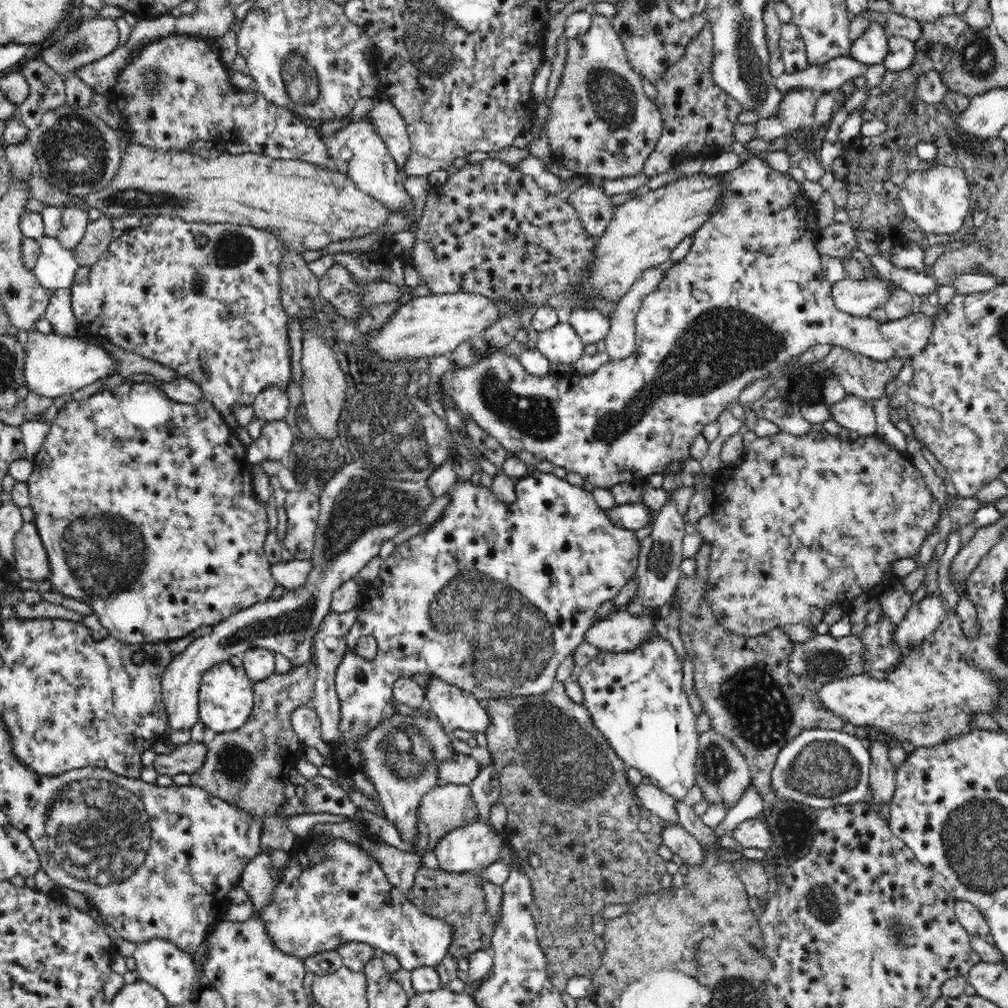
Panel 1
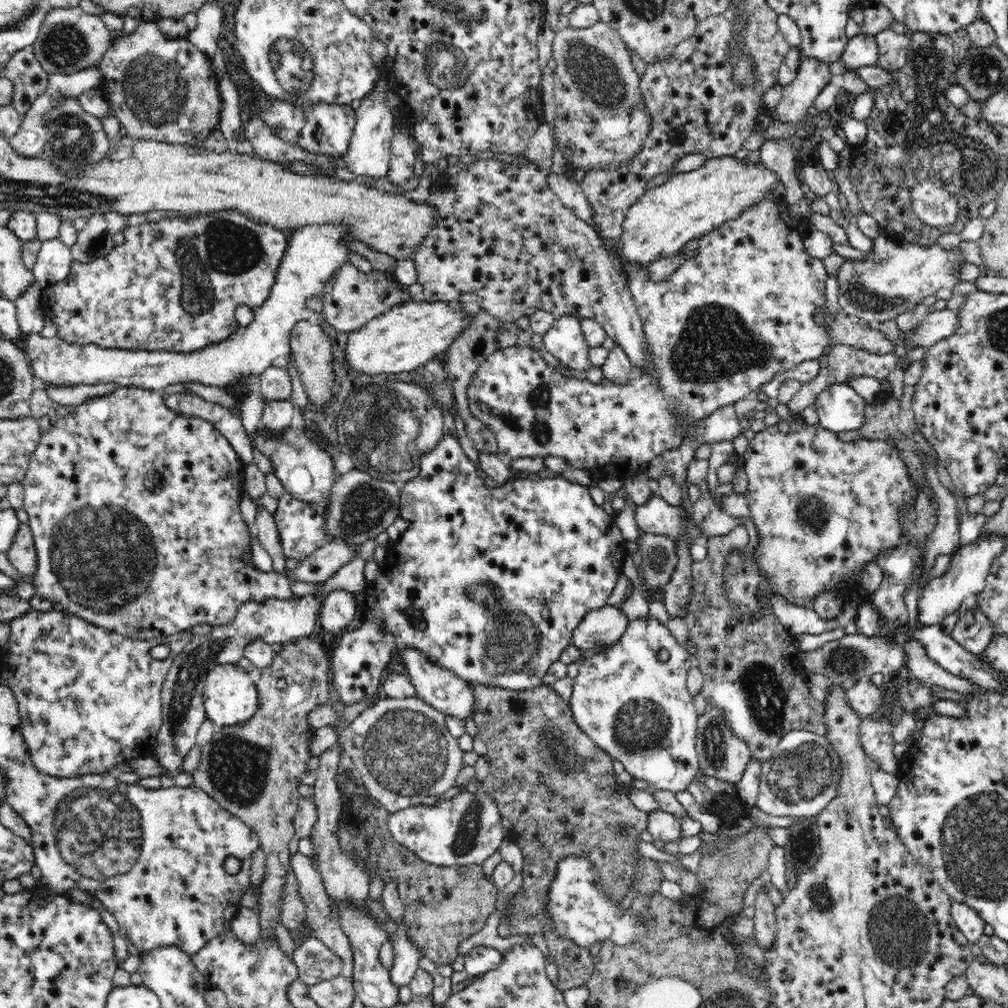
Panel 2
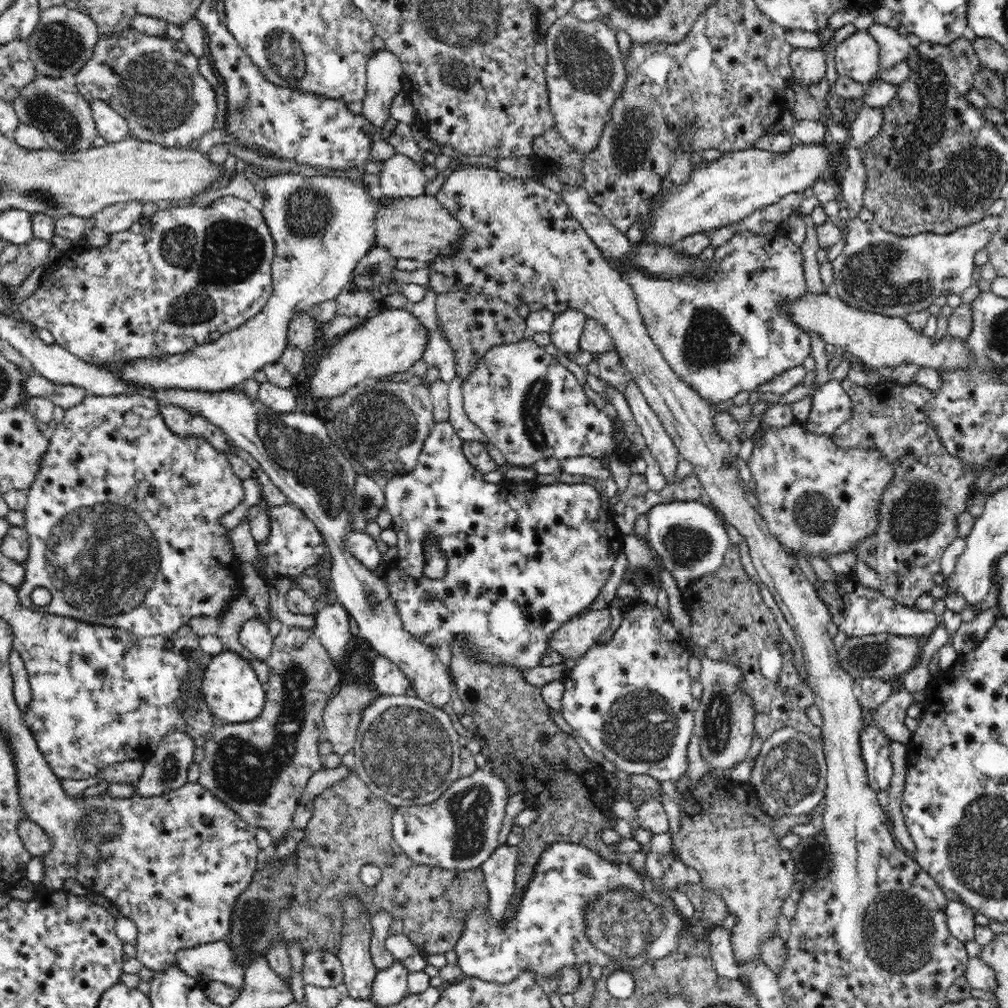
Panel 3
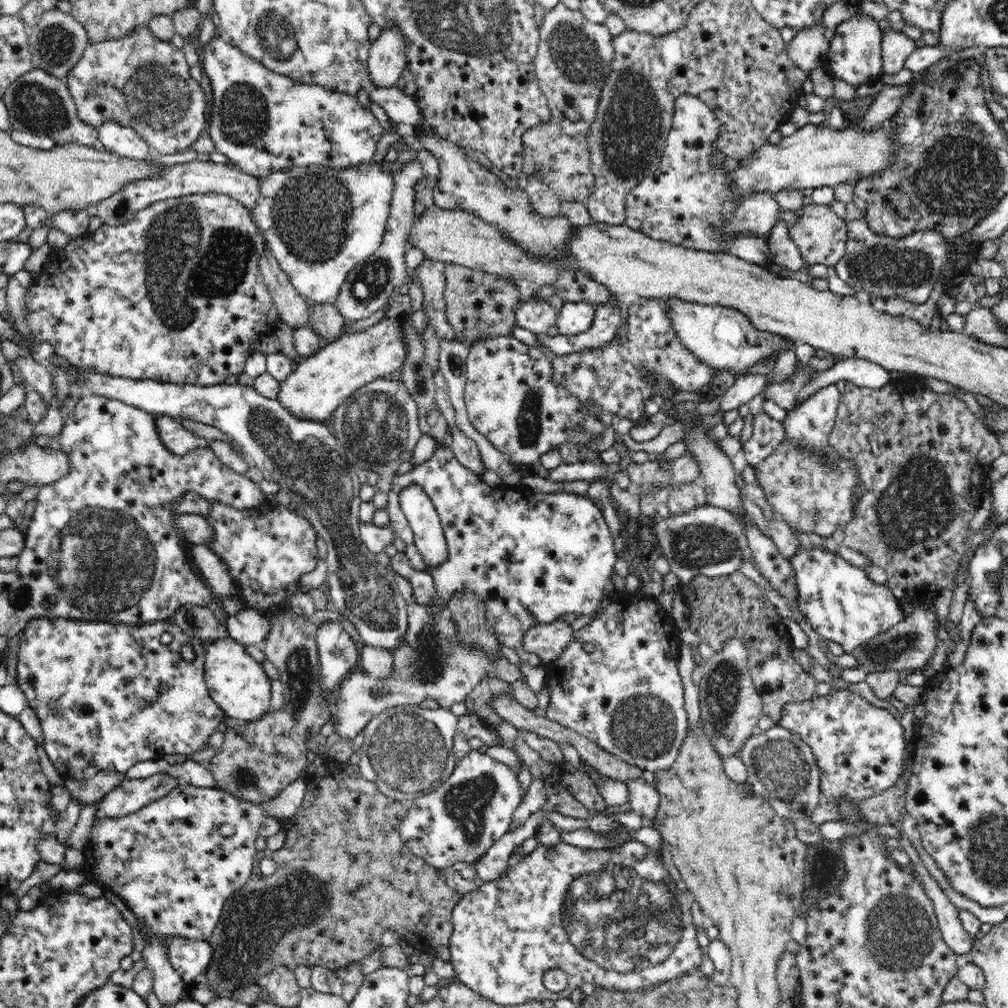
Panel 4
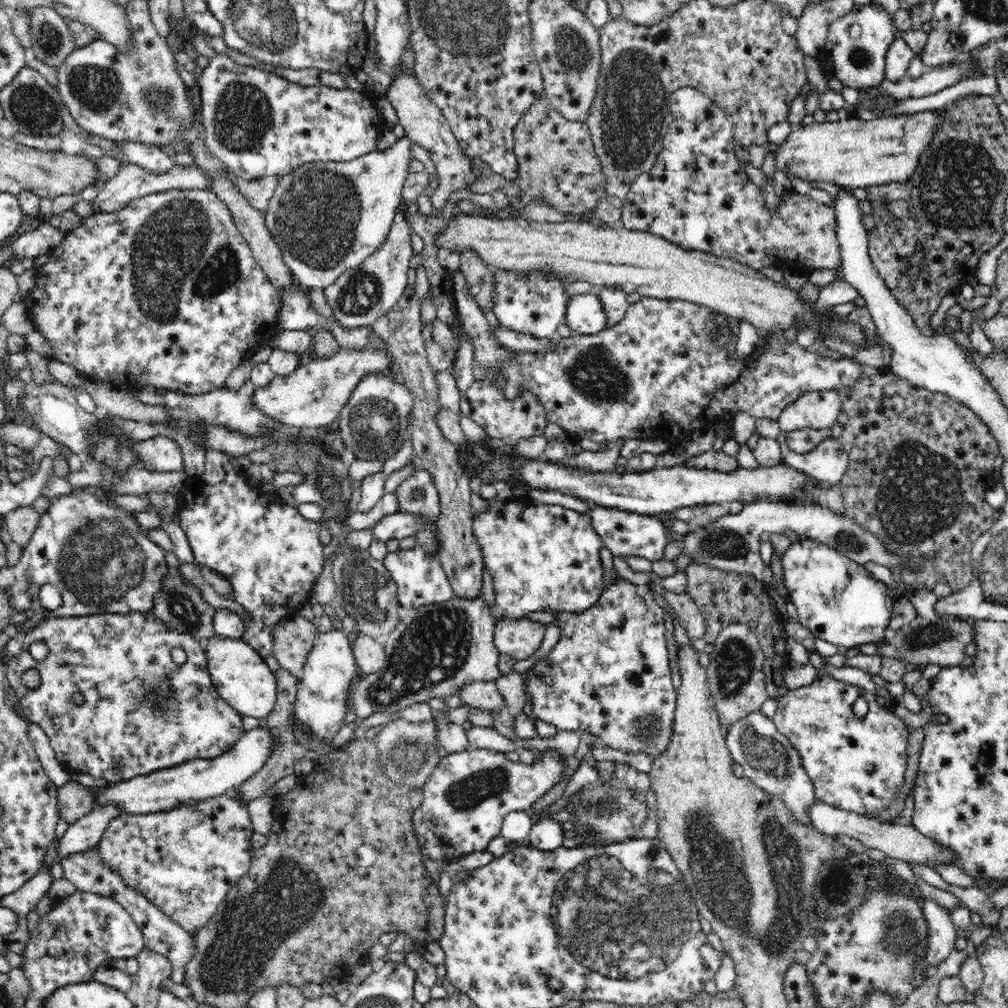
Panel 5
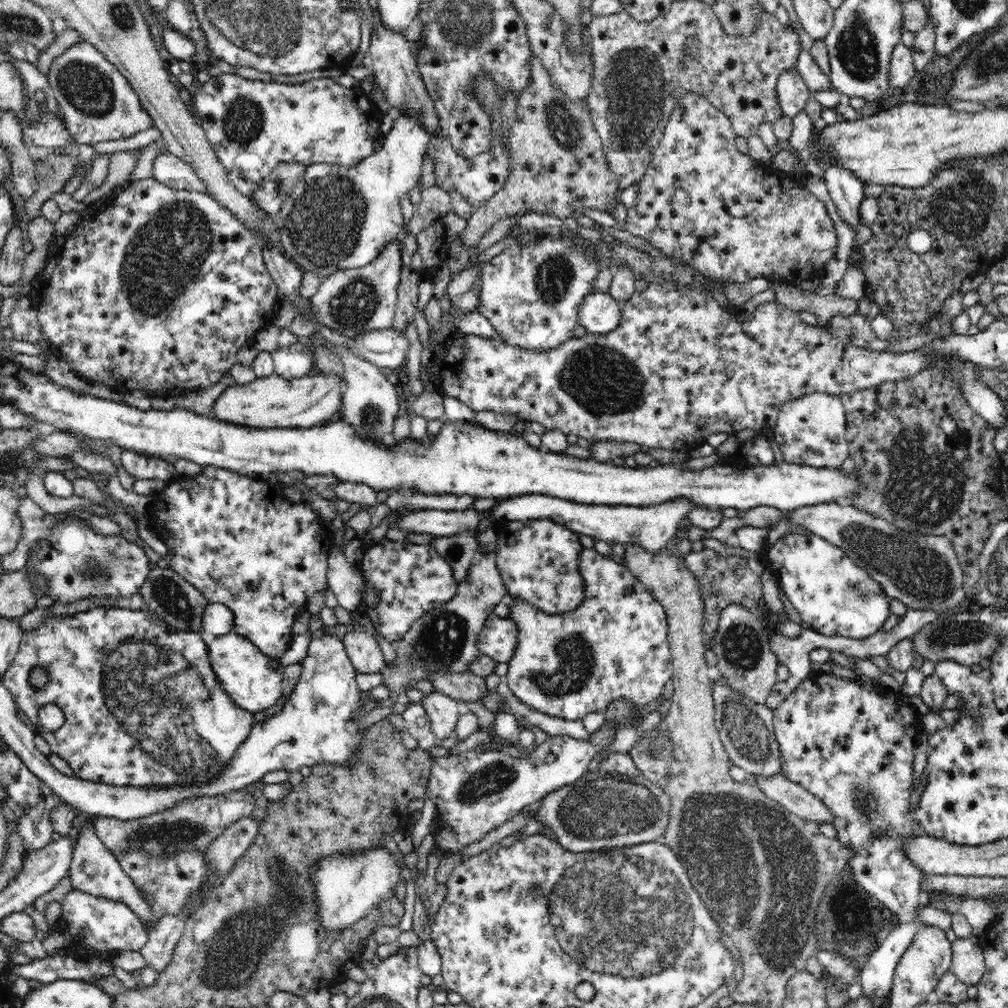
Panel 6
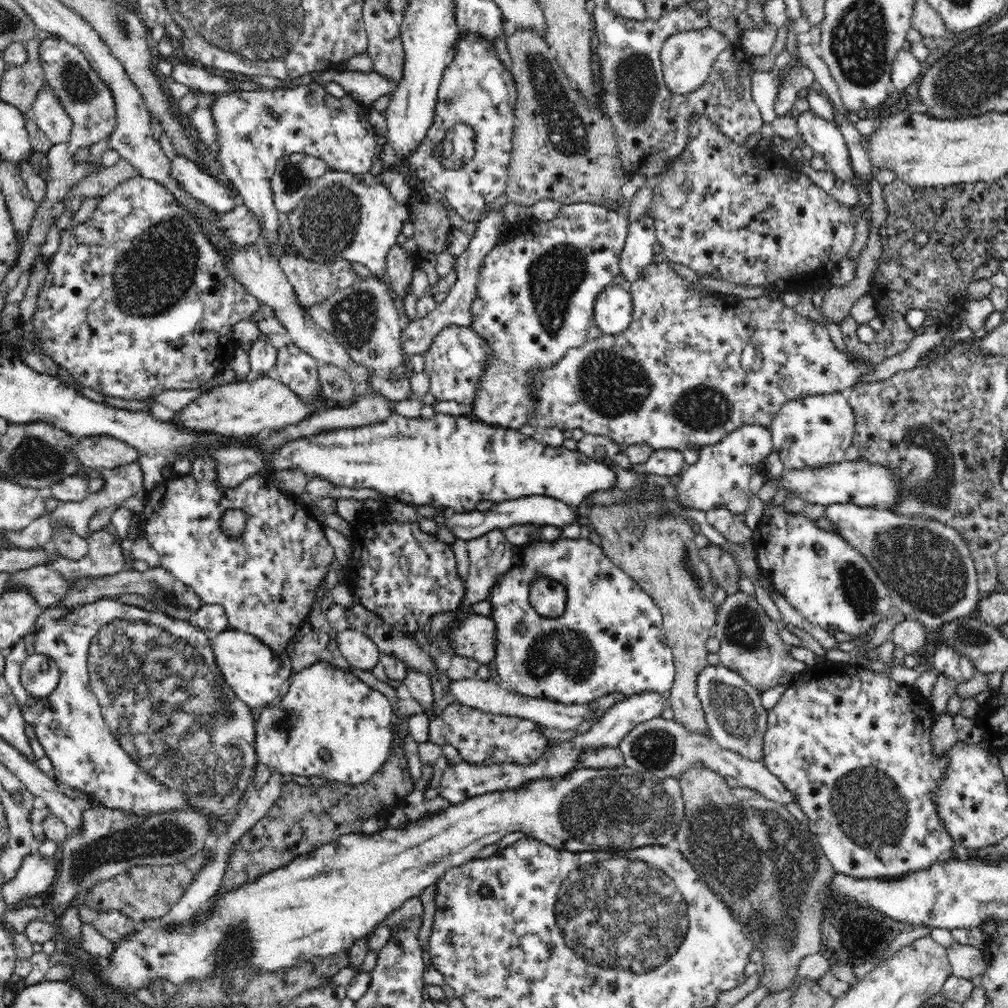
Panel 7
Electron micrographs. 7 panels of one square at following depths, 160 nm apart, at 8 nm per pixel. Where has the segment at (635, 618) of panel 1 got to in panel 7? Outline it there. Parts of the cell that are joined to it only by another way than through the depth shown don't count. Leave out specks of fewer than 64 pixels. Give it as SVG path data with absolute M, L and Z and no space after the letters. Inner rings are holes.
M472 613L452 632L452 641L456 654L490 666L498 646L498 626L489 616Z

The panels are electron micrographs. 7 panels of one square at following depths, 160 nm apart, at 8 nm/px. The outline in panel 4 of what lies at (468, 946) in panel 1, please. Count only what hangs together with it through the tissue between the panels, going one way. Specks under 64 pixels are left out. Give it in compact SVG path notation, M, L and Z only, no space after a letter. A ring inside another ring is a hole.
M335 760L326 762L326 774L324 776L306 776L306 790L300 808L290 817L281 818L279 824L281 829L286 832L286 840L284 846L278 850L270 850L268 848L257 851L255 854L255 864L253 866L251 877L246 881L244 886L235 890L223 906L222 916L219 918L219 924L216 925L213 935L208 938L208 942L214 949L214 960L212 960L209 972L204 976L203 980L207 982L209 990L216 994L231 992L233 989L244 988L248 984L259 984L261 980L265 980L267 975L277 968L284 966L290 971L294 971L298 967L315 967L328 968L334 972L349 966L350 962L360 962L370 956L372 951L382 946L381 936L386 930L395 930L402 938L412 945L417 952L435 954L435 948L438 946L449 946L451 934L453 931L452 909L455 904L463 897L463 894L446 885L446 877L437 873L438 869L430 866L424 859L417 857L414 853L406 848L404 841L401 841L400 826L401 819L408 814L410 805L408 803L394 800L384 793L380 792L376 784L372 781L364 780L359 772L359 766L354 764L340 763ZM262 858L271 858L276 864L276 869L270 876L260 873L259 861Z

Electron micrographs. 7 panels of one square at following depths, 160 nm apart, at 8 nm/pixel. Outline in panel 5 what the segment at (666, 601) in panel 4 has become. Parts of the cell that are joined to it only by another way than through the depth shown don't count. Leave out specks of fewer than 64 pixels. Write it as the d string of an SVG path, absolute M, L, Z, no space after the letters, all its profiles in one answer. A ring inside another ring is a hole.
M780 500L745 503L737 514L729 512L706 526L693 525L691 533L680 536L685 542L682 553L689 554L692 561L710 565L719 571L752 575L764 584L772 585L774 575L760 557L760 534L780 534L784 530L793 530L800 537L823 542L862 566L868 562L876 562L890 568L894 563L901 563L897 556L885 550L884 545L872 533L853 524L848 515L837 514L828 506L789 505Z

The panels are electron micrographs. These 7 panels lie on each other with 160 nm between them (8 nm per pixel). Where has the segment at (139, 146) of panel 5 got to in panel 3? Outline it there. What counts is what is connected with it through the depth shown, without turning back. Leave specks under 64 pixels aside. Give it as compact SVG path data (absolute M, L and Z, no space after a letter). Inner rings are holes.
M92 100L90 110L99 135L105 138L107 143L120 142L121 139L130 136L128 121L107 102Z

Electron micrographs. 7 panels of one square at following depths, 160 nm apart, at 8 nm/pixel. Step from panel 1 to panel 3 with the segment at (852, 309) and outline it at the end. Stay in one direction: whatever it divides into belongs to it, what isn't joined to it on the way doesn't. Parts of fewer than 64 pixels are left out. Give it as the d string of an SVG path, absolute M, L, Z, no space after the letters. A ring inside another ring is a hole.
M853 214L853 217L845 222L844 250L832 263L840 300L864 312L886 317L903 317L905 314L926 309L939 296L954 294L961 297L974 283L972 274L974 274L975 253L987 246L992 234L998 228L998 218L998 215L986 215L983 220L947 235L920 233L908 237L885 232L872 221L865 222Z

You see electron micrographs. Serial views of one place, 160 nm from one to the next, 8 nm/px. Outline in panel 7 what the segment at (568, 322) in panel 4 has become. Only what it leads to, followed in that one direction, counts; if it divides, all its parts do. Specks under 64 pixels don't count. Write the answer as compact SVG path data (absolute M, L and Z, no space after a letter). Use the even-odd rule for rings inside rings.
M609 285L594 304L594 325L604 335L616 335L632 322L632 296L625 285Z

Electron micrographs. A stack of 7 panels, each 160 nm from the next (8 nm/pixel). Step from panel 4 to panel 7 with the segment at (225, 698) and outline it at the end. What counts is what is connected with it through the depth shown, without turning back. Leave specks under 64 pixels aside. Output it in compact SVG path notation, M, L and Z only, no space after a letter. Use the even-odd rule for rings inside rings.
M232 628L210 635L209 643L223 680L231 686L240 701L250 709L258 711L279 699L280 686L292 675L291 658L287 654L277 653L258 637Z

